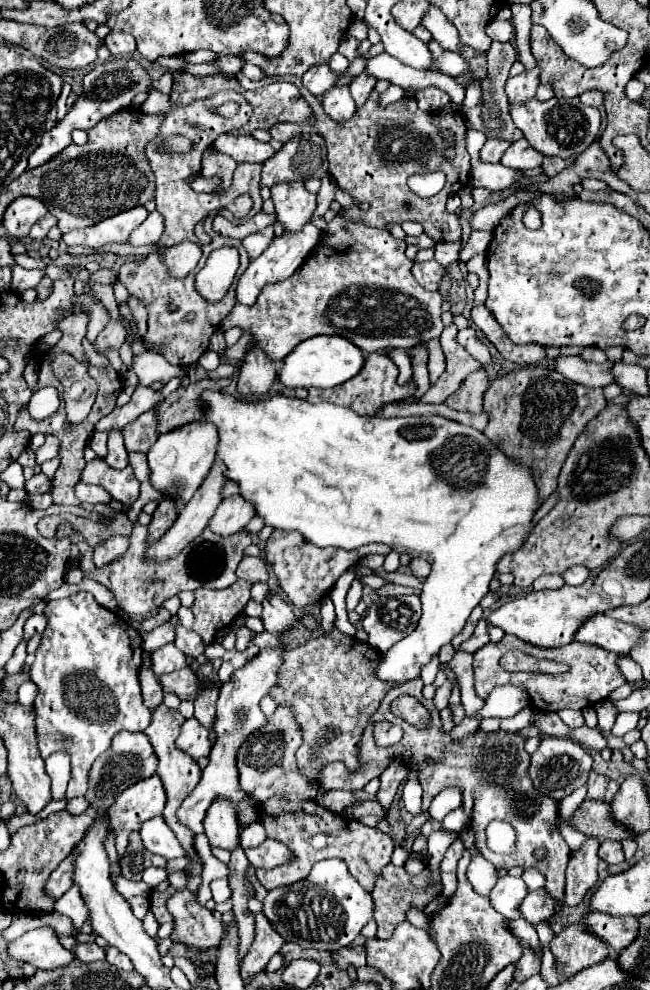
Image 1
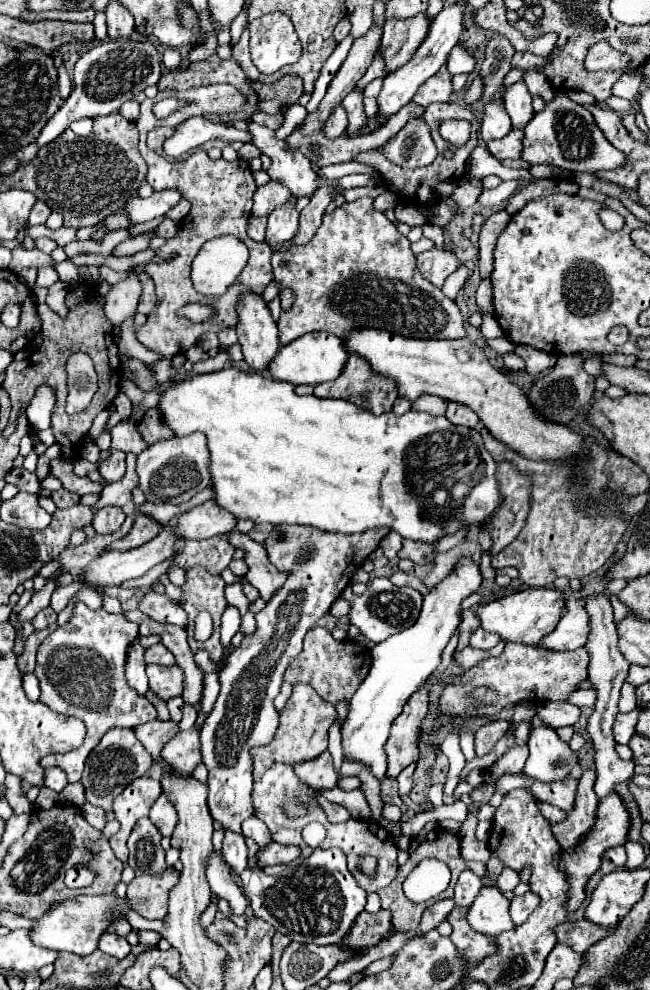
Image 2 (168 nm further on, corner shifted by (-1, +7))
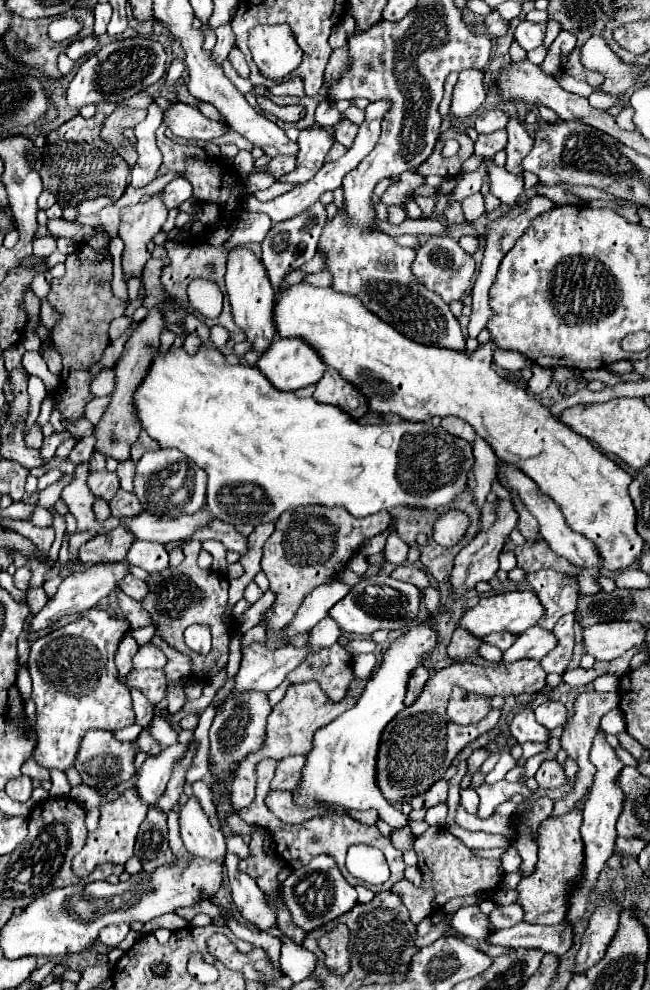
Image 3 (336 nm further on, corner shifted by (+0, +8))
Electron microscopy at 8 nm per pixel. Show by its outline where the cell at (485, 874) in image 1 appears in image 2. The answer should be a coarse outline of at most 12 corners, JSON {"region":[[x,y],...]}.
{"region":[[480,889],[468,911],[474,931],[498,937],[516,929],[510,899]]}

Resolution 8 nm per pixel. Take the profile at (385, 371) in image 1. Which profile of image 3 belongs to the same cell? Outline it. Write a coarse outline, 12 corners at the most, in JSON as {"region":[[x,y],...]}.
{"region":[[327,368],[313,400],[351,418],[369,412],[361,392]]}

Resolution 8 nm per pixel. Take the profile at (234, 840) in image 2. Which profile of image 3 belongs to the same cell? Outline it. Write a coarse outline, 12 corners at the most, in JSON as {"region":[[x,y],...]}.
{"region":[[225,856],[233,904],[257,930],[277,928],[275,908]]}

